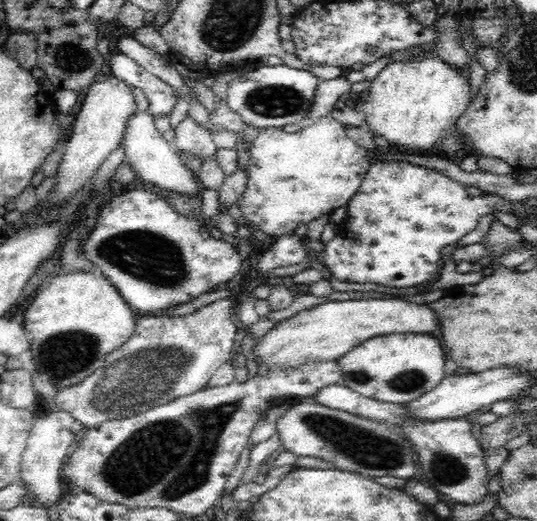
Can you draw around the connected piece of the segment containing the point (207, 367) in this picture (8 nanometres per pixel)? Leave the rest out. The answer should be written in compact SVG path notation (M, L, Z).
M231 298L214 301L206 307L198 309L185 317L144 316L135 319L134 333L118 348L105 357L104 367L85 377L80 383L63 388L56 388L55 407L67 411L84 425L84 429L94 427L103 421L121 420L132 417L156 407L164 405L183 395L196 393L205 387L212 375L231 359L230 353L234 347L237 334L236 325L232 321Z

